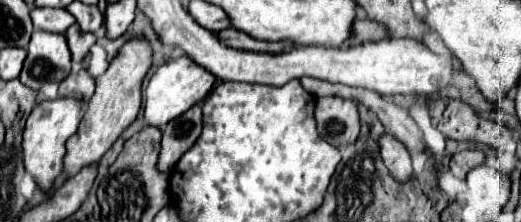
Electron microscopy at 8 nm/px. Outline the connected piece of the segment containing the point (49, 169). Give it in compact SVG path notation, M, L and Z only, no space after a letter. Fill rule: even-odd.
M81 96L43 100L33 108L33 112L27 118L27 126L23 132L23 162L25 162L25 170L29 170L35 176L37 184L43 190L49 190L53 180L63 172L65 142L69 136L77 132L83 108L85 108L85 100Z

